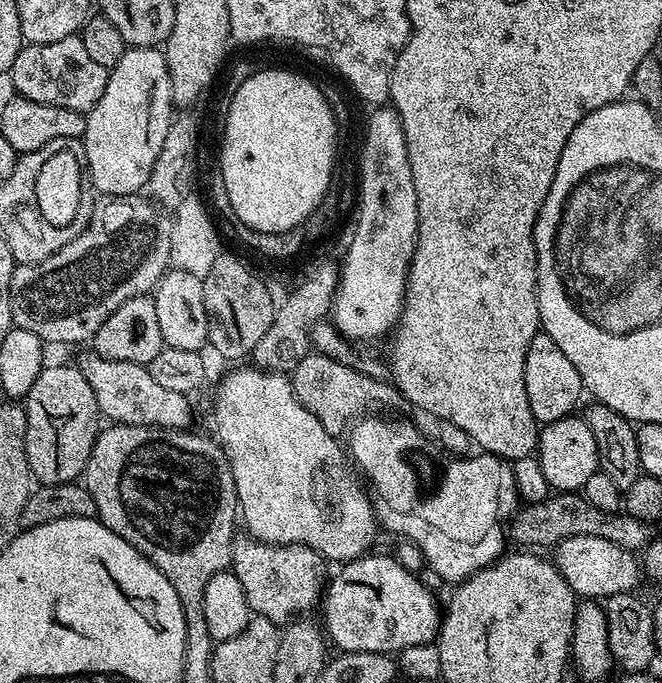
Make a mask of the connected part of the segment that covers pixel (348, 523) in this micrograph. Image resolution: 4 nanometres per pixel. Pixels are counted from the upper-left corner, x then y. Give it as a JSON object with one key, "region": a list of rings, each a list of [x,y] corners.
{"region":[[[236,366],[232,373],[225,378],[220,384],[220,389],[216,392],[216,402],[214,404],[214,424],[216,426],[216,438],[221,448],[226,454],[231,466],[231,473],[234,474],[235,490],[238,510],[244,525],[249,530],[247,532],[253,539],[266,541],[267,544],[300,544],[306,545],[307,548],[314,549],[316,553],[324,557],[327,561],[332,560],[337,564],[345,564],[350,560],[354,560],[359,556],[365,555],[371,548],[370,544],[374,540],[376,528],[378,529],[377,514],[371,497],[367,491],[356,482],[351,472],[346,468],[348,463],[345,451],[335,438],[328,435],[320,420],[308,410],[308,408],[300,404],[294,390],[292,389],[291,379],[283,372],[270,372],[263,368],[255,366],[247,366],[248,368],[240,368],[244,366]]]}

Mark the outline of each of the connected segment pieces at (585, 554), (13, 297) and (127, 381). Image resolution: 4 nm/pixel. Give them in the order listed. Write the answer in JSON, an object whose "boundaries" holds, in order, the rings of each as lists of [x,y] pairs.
{"boundaries":[[[[579,536],[566,538],[555,545],[554,563],[562,578],[570,582],[570,586],[580,598],[607,598],[614,594],[632,592],[635,584],[642,580],[642,568],[631,551],[622,546],[614,546],[614,542],[606,542],[606,538]]],[[[147,195],[100,196],[95,206],[92,207],[92,217],[82,230],[82,234],[78,234],[70,242],[66,242],[66,246],[62,246],[62,250],[50,254],[50,258],[46,258],[37,264],[17,264],[15,270],[12,271],[12,277],[10,278],[10,306],[12,307],[13,325],[22,330],[30,330],[30,334],[38,334],[38,338],[48,346],[52,346],[52,344],[80,344],[83,340],[84,343],[91,341],[92,337],[96,335],[98,326],[102,326],[102,322],[106,322],[106,318],[110,318],[110,314],[114,314],[114,310],[118,310],[118,306],[122,306],[122,302],[126,302],[135,296],[149,295],[155,289],[156,283],[164,277],[164,273],[169,271],[172,225],[173,217],[163,207],[153,203]]],[[[87,350],[80,356],[78,367],[82,378],[90,382],[94,398],[100,407],[101,417],[112,424],[129,424],[147,428],[175,428],[188,430],[192,424],[192,404],[187,395],[178,390],[163,388],[147,367],[134,362],[114,362],[102,358],[96,351]]]]}

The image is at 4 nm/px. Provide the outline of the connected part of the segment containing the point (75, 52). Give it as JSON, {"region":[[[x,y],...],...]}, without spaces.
{"region":[[[74,35],[62,38],[62,42],[25,43],[18,58],[14,58],[10,79],[19,95],[34,102],[42,102],[46,106],[62,106],[66,110],[87,114],[96,105],[98,98],[102,98],[108,74],[109,69],[98,66],[98,62],[90,58],[83,39],[79,35]]]}

